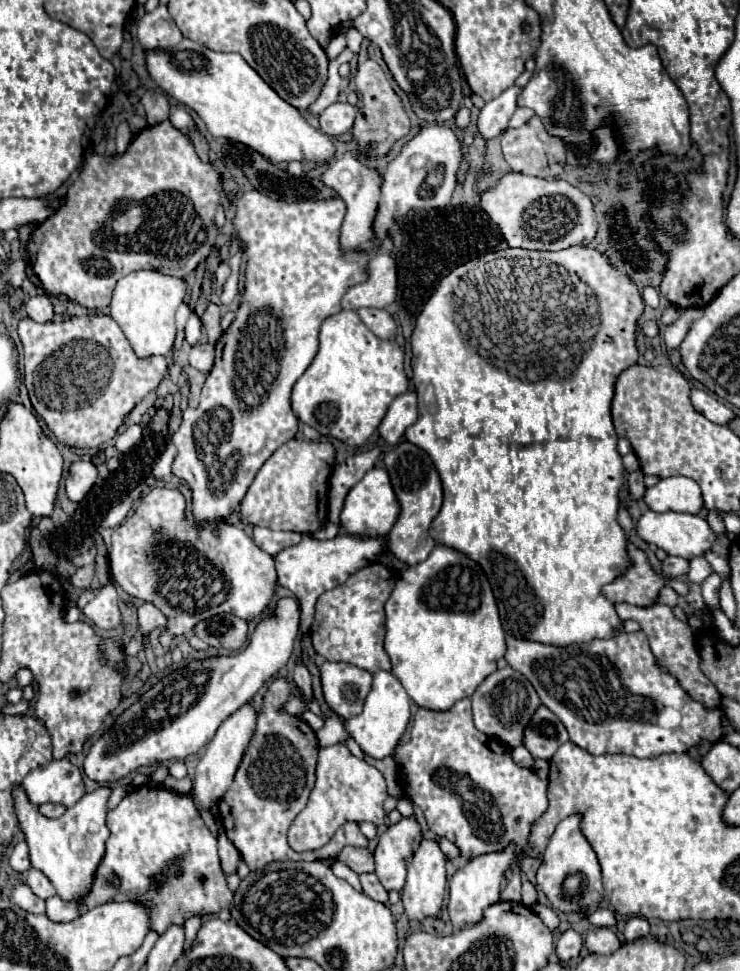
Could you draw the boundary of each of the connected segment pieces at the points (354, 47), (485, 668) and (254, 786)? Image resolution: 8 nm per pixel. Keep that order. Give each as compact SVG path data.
M349 28L345 32L345 38L347 38L347 48L353 52L353 54L359 54L361 50L361 42L363 42L363 36L355 30L355 28Z
M437 544L425 562L401 572L395 590L385 604L385 614L385 650L391 658L393 674L399 678L411 700L423 708L449 710L457 700L471 696L477 686L497 670L497 660L507 652L505 630L487 576L467 554L443 544Z
M275 676L263 696L263 706L257 712L257 726L247 752L237 768L235 780L229 792L219 800L219 814L227 838L235 844L249 870L263 870L271 862L281 860L335 860L345 846L367 846L367 838L361 834L357 822L345 822L337 830L337 838L319 850L309 854L293 852L287 844L287 830L295 816L307 806L309 794L315 786L317 766L317 738L311 726L285 712L285 704L293 698L293 684Z

